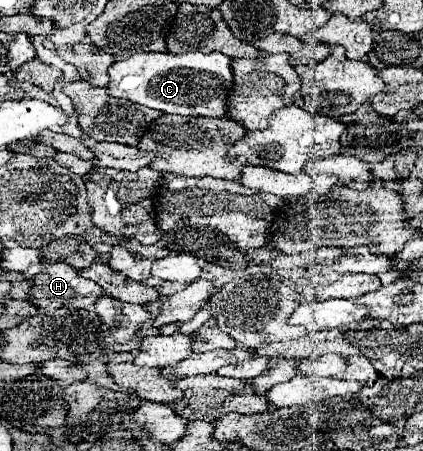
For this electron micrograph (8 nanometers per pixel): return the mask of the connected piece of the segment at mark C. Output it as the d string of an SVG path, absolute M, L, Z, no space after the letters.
M136 53L122 61L116 61L110 71L108 93L116 99L128 99L138 105L156 109L170 115L200 115L200 117L224 117L228 91L232 87L230 61L222 53Z

